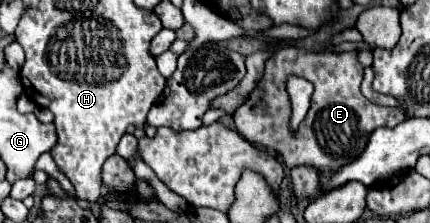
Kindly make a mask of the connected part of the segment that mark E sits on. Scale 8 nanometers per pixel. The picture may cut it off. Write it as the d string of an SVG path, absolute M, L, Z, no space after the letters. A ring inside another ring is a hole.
M294 46L280 48L276 56L266 62L266 70L260 80L262 94L252 100L250 92L250 98L240 108L236 108L236 130L252 144L262 144L276 150L290 168L300 164L312 164L316 170L320 170L320 166L342 166L344 162L352 162L352 158L356 158L356 154L364 150L368 134L372 134L372 130L380 126L396 126L406 118L400 108L376 106L368 98L364 98L360 94L362 76L364 68L356 60L356 52L332 54L306 52L304 48ZM288 76L300 76L314 84L312 106L298 130L290 128L292 108L286 92ZM252 104L256 104L256 108L252 108Z

